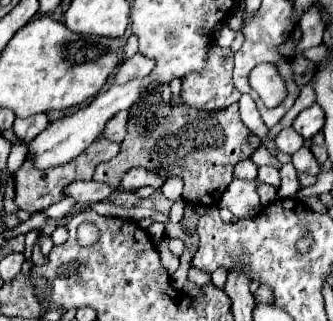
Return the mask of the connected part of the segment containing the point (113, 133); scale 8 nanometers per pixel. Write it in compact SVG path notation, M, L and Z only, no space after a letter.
M128 110L118 112L118 114L106 124L102 136L104 136L104 138L110 138L110 140L114 140L114 142L122 142L124 136L126 136L126 120L128 120Z

